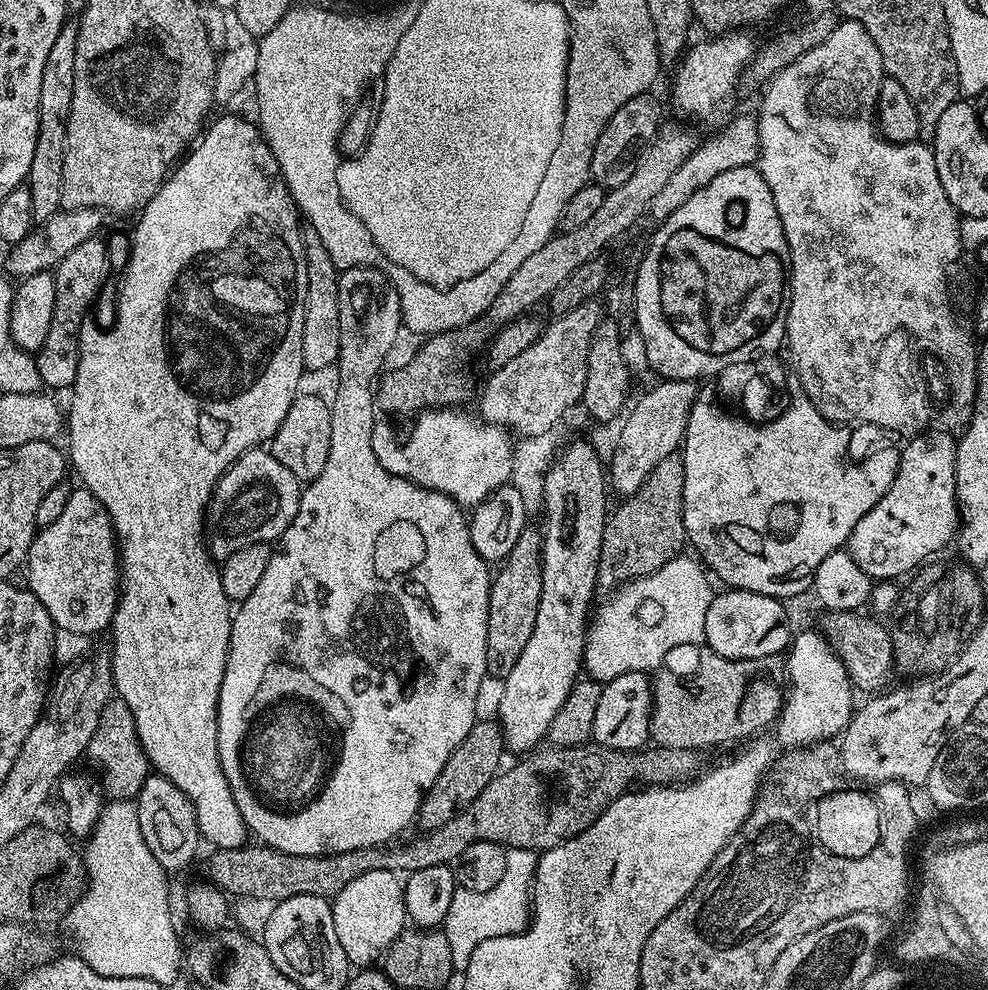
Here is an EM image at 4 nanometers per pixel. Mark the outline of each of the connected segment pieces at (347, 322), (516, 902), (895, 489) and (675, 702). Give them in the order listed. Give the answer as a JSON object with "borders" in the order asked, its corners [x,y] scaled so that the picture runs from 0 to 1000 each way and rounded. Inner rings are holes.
{"borders":[[[[349,271],[344,275],[342,285],[342,329],[344,330],[344,353],[338,369],[344,375],[344,389],[340,392],[340,405],[335,405],[336,421],[334,422],[334,453],[330,469],[320,483],[309,488],[304,498],[302,519],[294,527],[294,531],[283,540],[278,551],[273,569],[265,579],[261,592],[253,600],[253,604],[242,607],[235,623],[233,636],[233,653],[231,668],[225,685],[225,697],[221,705],[221,766],[225,770],[225,778],[233,790],[233,798],[237,802],[237,810],[241,810],[241,818],[245,818],[245,826],[249,830],[252,841],[259,844],[272,857],[279,857],[289,863],[303,865],[334,865],[350,859],[363,857],[380,857],[400,849],[405,839],[413,831],[422,827],[425,812],[429,809],[429,801],[439,794],[439,786],[447,782],[447,774],[451,774],[451,766],[464,758],[468,745],[476,741],[481,733],[482,706],[486,703],[486,690],[494,683],[492,673],[492,628],[494,627],[494,597],[498,591],[499,579],[495,567],[490,566],[480,556],[480,547],[476,547],[474,534],[475,522],[471,514],[451,499],[440,497],[434,493],[423,491],[411,483],[403,483],[395,479],[379,463],[379,455],[374,451],[374,438],[379,421],[383,416],[379,407],[379,389],[390,371],[389,363],[393,355],[401,347],[407,336],[407,320],[405,318],[405,298],[400,286],[382,271]],[[300,683],[312,691],[328,691],[328,695],[336,695],[336,699],[344,699],[348,707],[352,707],[352,719],[344,719],[348,727],[344,727],[344,735],[348,739],[340,739],[340,760],[344,760],[344,768],[336,772],[336,768],[328,768],[328,760],[324,760],[324,752],[316,752],[316,760],[287,760],[291,768],[275,780],[275,784],[283,784],[283,788],[271,788],[271,792],[263,792],[263,760],[255,760],[255,784],[247,784],[243,780],[243,772],[239,772],[239,752],[243,752],[243,739],[247,739],[247,731],[251,731],[251,723],[259,720],[263,711],[271,711],[275,703],[283,703],[283,699],[296,699],[296,691],[300,691]]],[[[514,857],[513,862],[512,883],[508,883],[508,891],[504,891],[500,899],[481,901],[463,896],[447,934],[451,952],[455,952],[455,968],[459,975],[473,975],[476,964],[480,964],[480,960],[489,949],[519,945],[535,936],[536,898],[545,865],[537,857]]],[[[939,434],[928,438],[914,449],[911,458],[909,479],[901,491],[899,498],[887,508],[885,515],[881,515],[864,531],[856,551],[856,557],[877,576],[884,587],[899,586],[902,582],[911,582],[914,578],[922,579],[930,575],[950,554],[967,546],[974,522],[968,504],[968,451],[964,444],[965,437],[960,434]]],[[[713,657],[701,679],[696,679],[691,683],[688,679],[672,678],[665,678],[662,683],[662,690],[660,692],[660,733],[658,736],[659,746],[670,756],[702,756],[714,758],[713,756],[723,756],[727,752],[741,752],[744,747],[753,747],[756,743],[763,742],[768,735],[775,734],[776,731],[777,734],[784,732],[796,706],[796,667],[793,662],[763,665],[762,667],[736,667],[735,665],[731,665],[731,661],[720,657]]]]}

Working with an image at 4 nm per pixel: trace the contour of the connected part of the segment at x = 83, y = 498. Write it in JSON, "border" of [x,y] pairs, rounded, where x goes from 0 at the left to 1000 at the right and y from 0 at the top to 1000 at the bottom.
{"border":[[[81,491],[73,496],[63,520],[49,533],[41,533],[32,545],[26,563],[28,587],[26,593],[47,612],[54,630],[62,639],[78,638],[81,642],[93,642],[110,633],[117,619],[119,601],[119,551],[113,525],[99,503],[88,493]]]}

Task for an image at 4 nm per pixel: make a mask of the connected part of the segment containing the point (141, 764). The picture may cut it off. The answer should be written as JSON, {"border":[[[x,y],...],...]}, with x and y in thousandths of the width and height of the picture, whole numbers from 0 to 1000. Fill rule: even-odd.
{"border":[[[115,705],[107,709],[101,722],[99,737],[95,737],[95,745],[91,745],[89,751],[87,764],[97,771],[97,776],[101,779],[99,791],[110,809],[137,809],[152,783],[152,773],[150,763],[146,761],[146,755],[140,745],[140,737],[136,733],[136,721],[132,721],[126,707]]]}

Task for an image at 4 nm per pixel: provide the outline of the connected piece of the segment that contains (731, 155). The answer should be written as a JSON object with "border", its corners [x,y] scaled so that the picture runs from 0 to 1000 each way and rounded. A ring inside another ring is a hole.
{"border":[[[745,117],[726,137],[719,141],[705,144],[704,151],[686,168],[686,173],[670,188],[670,193],[666,195],[666,200],[662,200],[658,211],[658,218],[664,221],[664,224],[671,224],[676,221],[698,196],[706,196],[711,188],[719,188],[727,176],[735,176],[735,172],[747,172],[748,170],[760,170],[769,161],[769,140],[767,139],[767,120],[761,117]]]}

